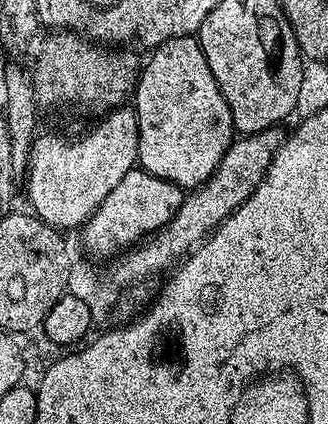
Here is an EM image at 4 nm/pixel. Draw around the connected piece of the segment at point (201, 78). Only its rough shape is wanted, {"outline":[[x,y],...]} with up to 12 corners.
{"outline":[[198,36],[155,46],[133,90],[138,168],[184,191],[232,143]]}

